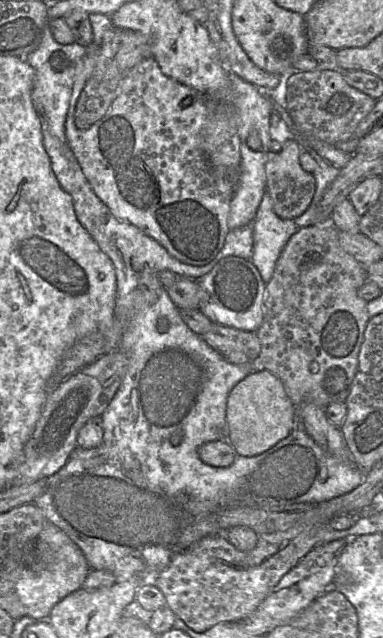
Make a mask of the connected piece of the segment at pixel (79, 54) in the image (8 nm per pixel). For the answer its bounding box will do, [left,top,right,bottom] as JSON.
[23,25,365,586]

